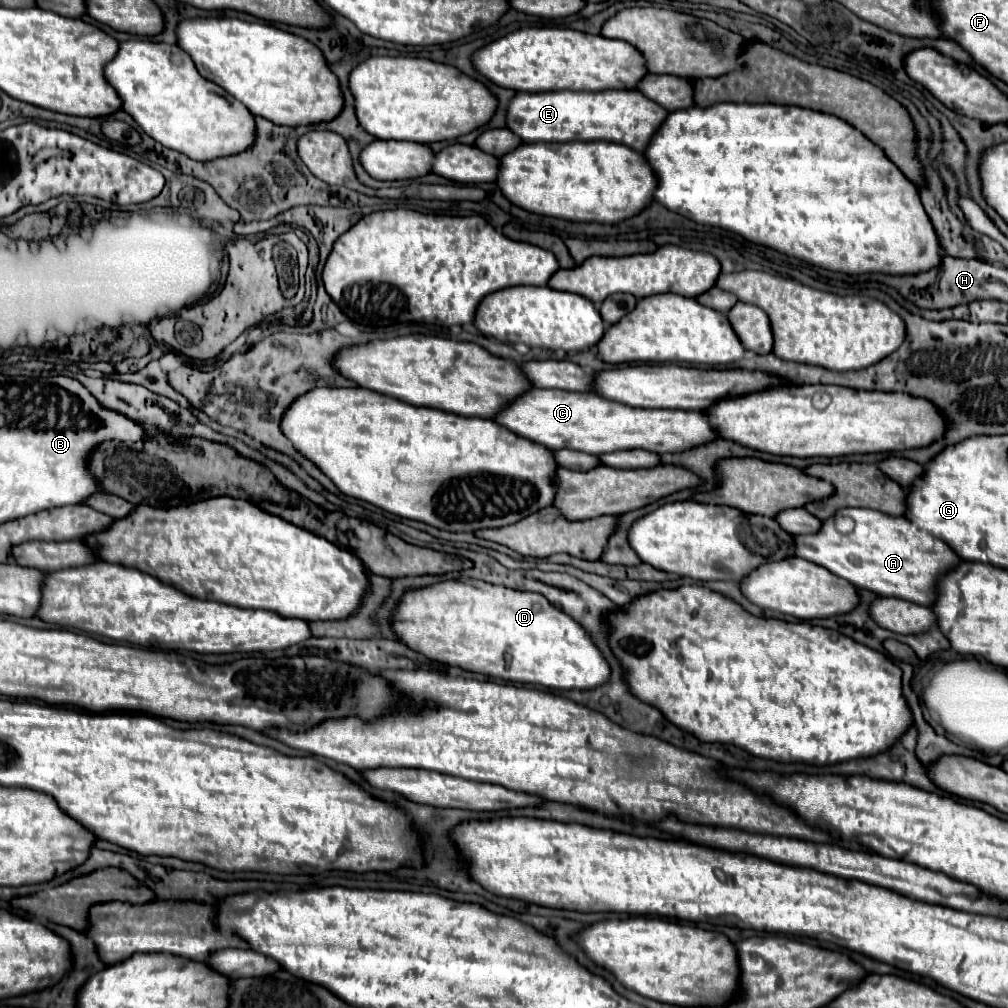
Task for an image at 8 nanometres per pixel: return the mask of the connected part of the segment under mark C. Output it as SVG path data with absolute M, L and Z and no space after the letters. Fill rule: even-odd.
M533 388L531 392L517 398L511 406L497 414L495 422L551 450L569 448L587 454L607 454L635 448L655 454L675 454L719 440L711 428L707 430L707 420L703 420L703 416L693 410L631 408L627 404L623 406L603 400L603 396L591 392L563 392L543 388Z

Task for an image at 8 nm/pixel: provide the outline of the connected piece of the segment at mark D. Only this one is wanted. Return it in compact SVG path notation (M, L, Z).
M443 580L425 588L407 590L391 614L393 632L407 648L427 656L429 660L459 666L467 672L487 674L521 684L541 684L545 688L593 688L609 678L609 666L601 652L593 646L587 632L565 612L557 610L545 596L535 592L511 590L487 584L483 580Z

